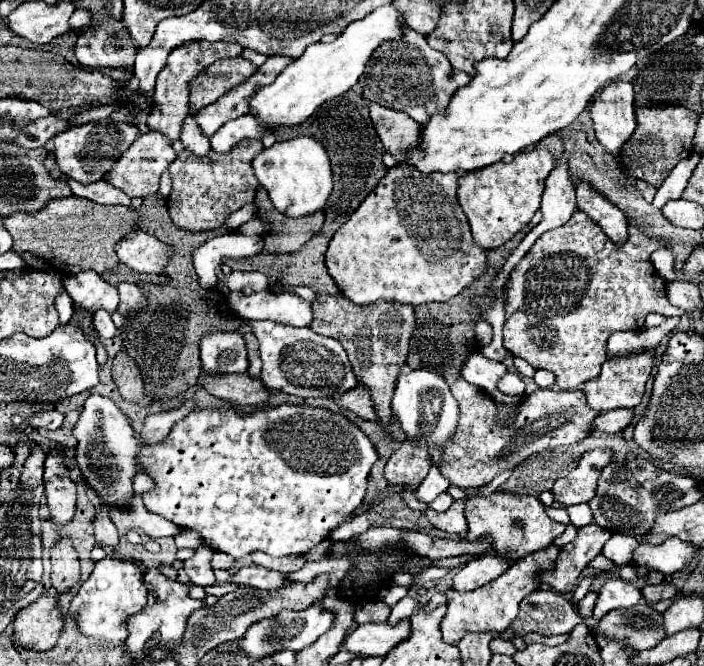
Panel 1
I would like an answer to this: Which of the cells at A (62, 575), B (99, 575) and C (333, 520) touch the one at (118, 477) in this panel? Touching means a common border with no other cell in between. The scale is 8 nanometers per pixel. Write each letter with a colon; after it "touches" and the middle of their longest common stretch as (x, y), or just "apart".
A: apart
B: apart
C: touches (136, 457)

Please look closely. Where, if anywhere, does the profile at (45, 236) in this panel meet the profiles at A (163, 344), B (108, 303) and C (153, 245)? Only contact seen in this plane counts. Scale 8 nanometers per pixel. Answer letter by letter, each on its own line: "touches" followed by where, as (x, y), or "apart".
A: touches (138, 216)
B: touches (81, 272)
C: touches (117, 244)

